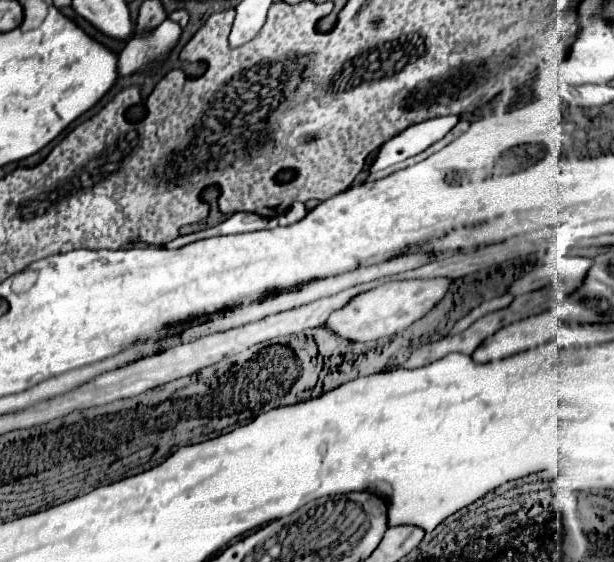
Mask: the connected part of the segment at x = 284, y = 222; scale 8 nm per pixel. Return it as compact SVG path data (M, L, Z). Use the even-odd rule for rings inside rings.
M295 202L287 212L283 212L283 214L279 214L279 224L281 226L289 226L289 224L295 224L295 222L299 222L299 220L303 220L303 216L307 214L307 208L305 208L305 204L301 204L301 202Z

